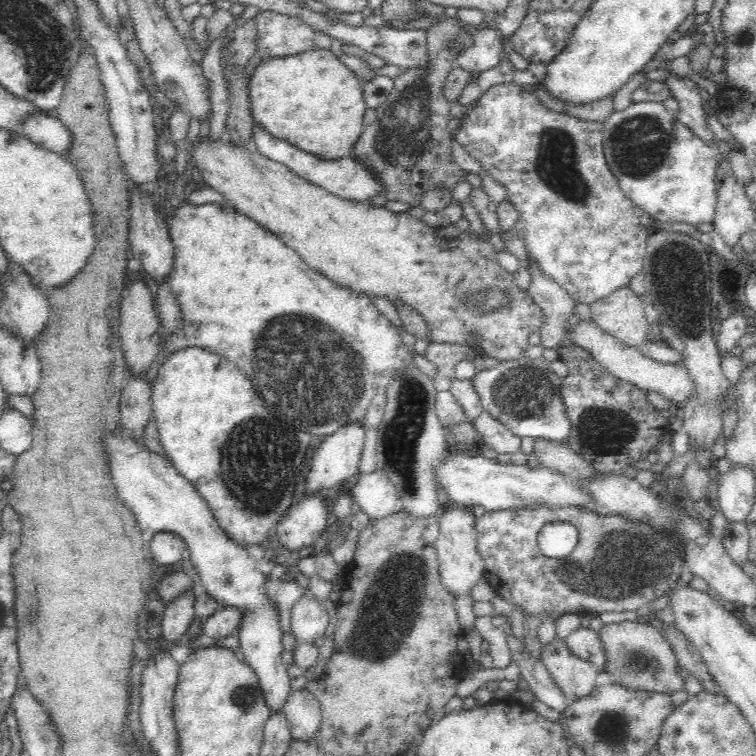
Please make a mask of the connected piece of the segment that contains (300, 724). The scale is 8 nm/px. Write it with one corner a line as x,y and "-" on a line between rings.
306,687
291,691
283,713
288,719
293,738
308,737
320,726
321,705

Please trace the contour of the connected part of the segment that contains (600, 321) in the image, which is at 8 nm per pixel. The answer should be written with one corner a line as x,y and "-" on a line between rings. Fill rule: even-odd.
629,284
590,306
594,322
628,346
636,347
651,337
650,324
644,314
645,305

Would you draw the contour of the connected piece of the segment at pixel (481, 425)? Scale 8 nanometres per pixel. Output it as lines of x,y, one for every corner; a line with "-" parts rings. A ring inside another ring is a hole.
482,408
473,421
475,430
482,442
489,445
497,454
516,454
522,446
522,436
514,434
503,422
494,418

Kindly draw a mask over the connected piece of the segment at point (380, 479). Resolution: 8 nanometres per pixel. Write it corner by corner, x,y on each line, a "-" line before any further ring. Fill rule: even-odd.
382,469
362,474
349,495
356,509
362,510
370,520
393,515
394,506
399,500
395,486

